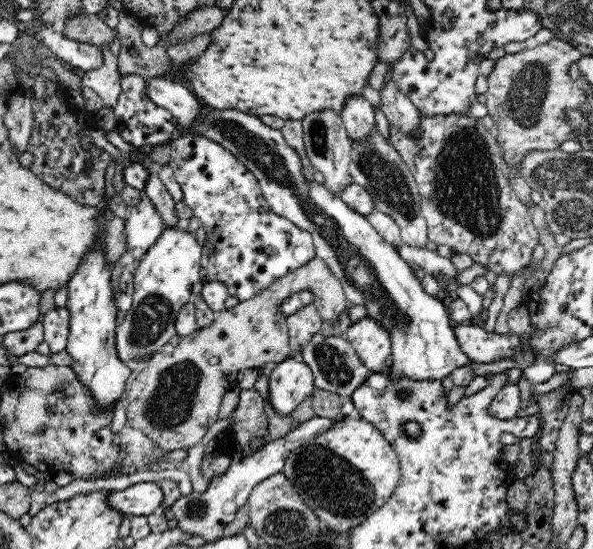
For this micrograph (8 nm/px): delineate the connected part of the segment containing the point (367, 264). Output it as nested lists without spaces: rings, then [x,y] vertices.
[[[203,105],[201,112],[195,116],[193,122],[181,124],[175,120],[177,132],[185,132],[187,135],[205,137],[223,146],[232,152],[239,162],[242,162],[258,180],[262,195],[266,198],[272,211],[279,216],[284,216],[299,229],[307,231],[313,239],[316,255],[322,258],[328,267],[341,281],[344,293],[349,303],[362,304],[367,307],[368,316],[379,320],[383,328],[391,333],[392,353],[390,360],[390,375],[394,378],[408,376],[411,380],[425,380],[425,378],[441,378],[449,376],[455,368],[470,364],[477,376],[485,374],[496,375],[510,368],[527,368],[533,362],[533,351],[527,348],[524,352],[517,352],[514,359],[501,359],[491,364],[473,363],[467,355],[459,349],[459,343],[453,335],[453,320],[449,318],[447,307],[432,294],[427,294],[421,283],[415,278],[415,272],[411,271],[411,264],[405,262],[395,249],[395,246],[387,242],[367,217],[355,212],[347,203],[342,201],[339,195],[333,195],[325,184],[318,184],[313,178],[304,175],[301,157],[296,148],[289,146],[281,130],[267,126],[259,116],[241,112],[240,110],[218,108]]]

